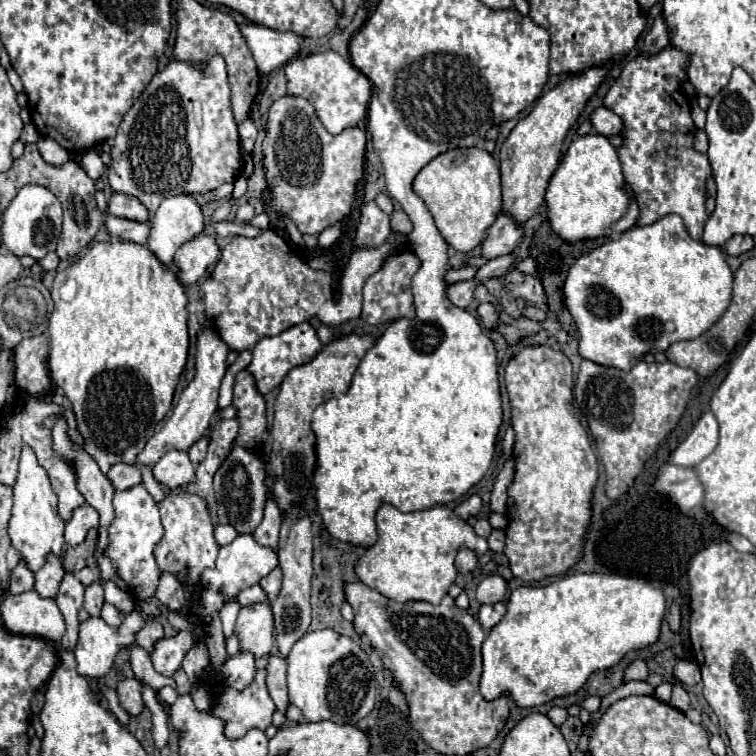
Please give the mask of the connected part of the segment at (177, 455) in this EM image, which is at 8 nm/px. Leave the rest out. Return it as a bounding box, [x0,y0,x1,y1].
[152,452,194,490]

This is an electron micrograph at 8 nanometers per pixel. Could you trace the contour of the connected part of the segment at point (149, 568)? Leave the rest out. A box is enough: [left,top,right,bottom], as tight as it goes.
[106,484,164,598]

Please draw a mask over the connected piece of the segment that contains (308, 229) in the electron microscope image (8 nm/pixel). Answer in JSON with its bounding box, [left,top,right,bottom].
[264,98,366,234]

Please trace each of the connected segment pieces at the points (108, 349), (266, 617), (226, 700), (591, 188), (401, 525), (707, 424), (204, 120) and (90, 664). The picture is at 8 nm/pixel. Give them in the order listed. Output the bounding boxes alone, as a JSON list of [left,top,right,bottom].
[[48,240,188,474],[234,602,276,658],[210,668,276,740],[546,132,640,242],[356,504,488,604],[670,412,718,466],[108,56,242,216],[74,612,144,678]]

